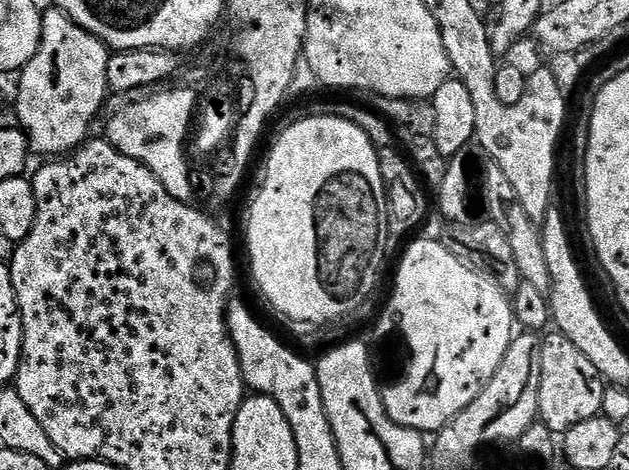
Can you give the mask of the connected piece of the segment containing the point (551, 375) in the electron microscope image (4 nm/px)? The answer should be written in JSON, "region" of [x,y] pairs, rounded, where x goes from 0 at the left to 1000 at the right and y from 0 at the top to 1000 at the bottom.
{"region":[[[873,704],[860,717],[857,747],[857,857],[854,885],[881,926],[895,926],[932,891],[957,885],[959,840],[965,813],[952,798],[946,772],[901,721],[901,713]]]}

